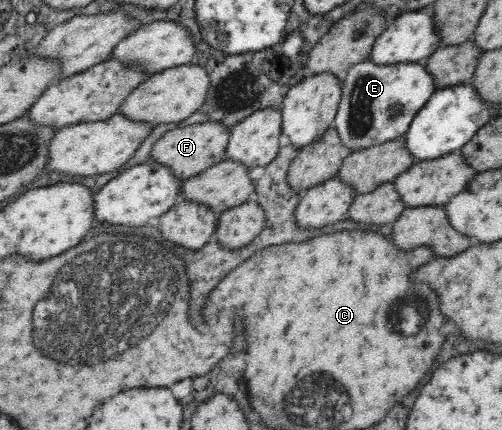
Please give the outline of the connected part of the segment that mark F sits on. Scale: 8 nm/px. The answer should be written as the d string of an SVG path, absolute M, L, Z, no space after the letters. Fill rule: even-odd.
M205 121L193 123L187 127L173 127L164 133L152 147L153 161L168 165L173 173L183 181L194 175L200 174L208 167L227 159L225 156L229 139L230 127L220 121Z

